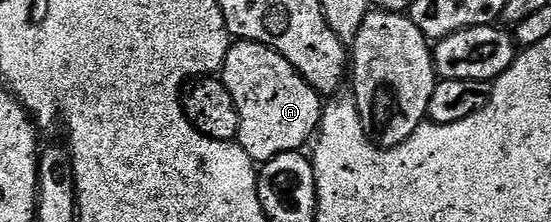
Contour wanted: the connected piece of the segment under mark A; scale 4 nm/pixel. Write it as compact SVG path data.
M245 41L231 42L228 53L226 54L226 60L224 61L224 65L220 72L220 78L222 84L228 89L228 93L236 105L238 116L240 117L240 125L238 126L238 137L236 142L238 146L244 149L244 153L248 153L248 157L252 157L254 159L255 164L261 165L270 159L275 159L277 155L283 155L289 151L302 151L303 148L305 148L305 143L307 142L307 146L307 144L315 138L318 130L318 122L322 119L322 108L324 106L323 96L319 95L312 85L308 85L306 78L302 76L302 74L299 73L297 69L295 69L293 65L283 57L283 55L276 53L273 47L266 47L263 43L247 43Z

